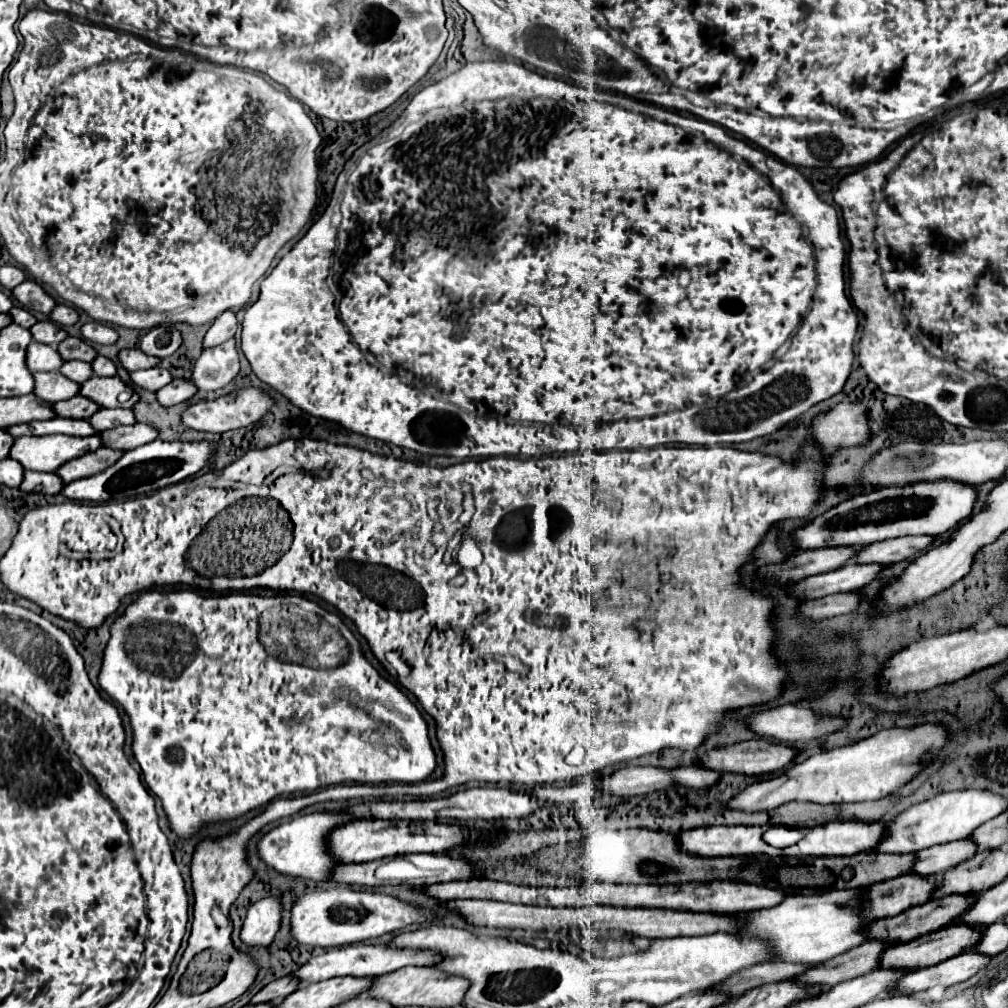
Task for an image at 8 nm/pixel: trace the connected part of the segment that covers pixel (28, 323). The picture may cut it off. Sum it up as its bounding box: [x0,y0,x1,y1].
[9,308,37,328]

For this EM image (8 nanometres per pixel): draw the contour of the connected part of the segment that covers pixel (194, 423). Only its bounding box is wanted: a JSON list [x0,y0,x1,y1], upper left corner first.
[181,388,273,434]

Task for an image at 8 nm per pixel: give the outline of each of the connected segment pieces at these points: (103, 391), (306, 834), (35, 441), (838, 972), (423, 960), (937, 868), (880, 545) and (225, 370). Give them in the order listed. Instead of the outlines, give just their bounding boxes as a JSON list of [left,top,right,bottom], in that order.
[[79,376,137,408],[257,814,349,880],[9,434,101,472],[793,942,889,986],[291,944,441,984],[911,840,977,878],[853,536,933,564],[191,340,239,392]]

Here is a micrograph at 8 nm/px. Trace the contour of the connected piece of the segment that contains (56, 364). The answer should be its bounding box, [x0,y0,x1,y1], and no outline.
[25,342,63,372]

